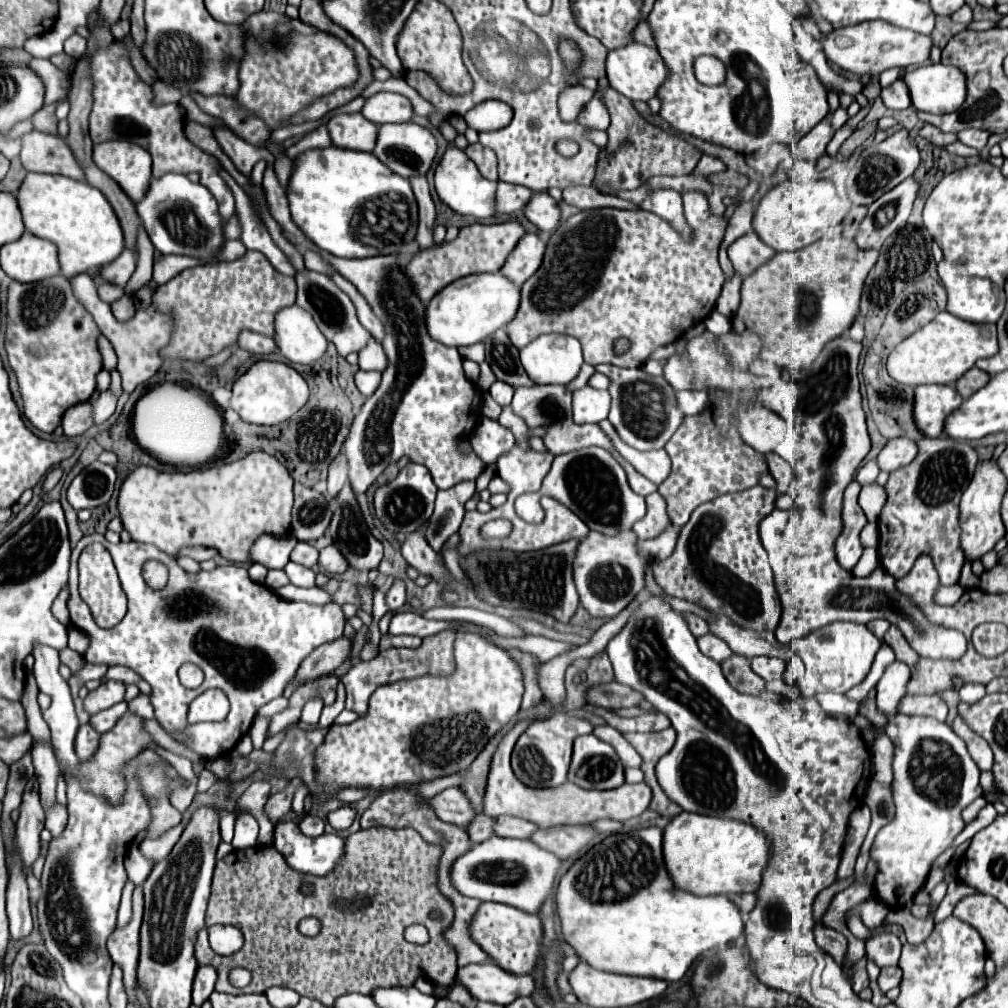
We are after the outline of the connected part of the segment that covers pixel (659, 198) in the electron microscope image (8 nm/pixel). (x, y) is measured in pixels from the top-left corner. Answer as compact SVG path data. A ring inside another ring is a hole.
M654 190L644 198L640 208L666 218L674 228L682 230L682 234L686 234L686 238L690 236L690 230L686 226L684 214L682 214L682 198L676 190Z

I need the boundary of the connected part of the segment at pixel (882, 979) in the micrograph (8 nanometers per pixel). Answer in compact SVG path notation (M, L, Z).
M890 966L886 970L880 970L880 976L878 976L878 984L880 984L880 990L886 994L890 988L896 988L902 980L902 970L898 966Z

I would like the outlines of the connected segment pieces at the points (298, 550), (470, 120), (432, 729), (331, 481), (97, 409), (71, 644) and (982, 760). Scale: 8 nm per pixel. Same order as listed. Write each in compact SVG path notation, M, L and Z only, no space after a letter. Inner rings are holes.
M298 542L290 554L290 560L296 564L302 564L306 568L312 568L318 562L318 550L314 546L310 546L308 542Z
M486 100L464 114L464 120L476 132L498 130L510 124L512 108L500 100Z
M456 632L454 640L456 668L450 676L418 676L380 686L370 696L366 716L352 724L332 724L324 742L316 750L316 784L322 790L366 788L372 792L388 790L404 784L430 782L434 778L468 770L474 758L484 750L488 740L510 724L518 714L524 694L524 672L506 650L486 642L474 632Z
M340 462L340 466L328 470L328 496L334 498L344 484L346 484L346 462Z
M102 392L98 400L90 400L92 404L92 420L94 426L100 426L102 422L106 422L114 410L116 410L116 398L110 392Z
M70 628L70 640L68 640L68 648L76 650L78 654L84 654L86 646L88 646L88 640L86 640L86 634L80 634L80 630L76 628Z
M960 718L954 720L952 730L966 742L966 748L968 748L972 760L978 764L978 768L980 770L992 770L994 756L992 756L992 750L988 746L988 742L984 738L980 738L978 734L974 734Z

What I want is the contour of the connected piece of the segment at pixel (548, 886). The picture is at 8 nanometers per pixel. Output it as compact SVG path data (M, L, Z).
M494 836L490 842L476 844L454 862L452 882L456 890L470 898L478 898L482 902L502 902L524 912L538 914L554 888L560 868L562 860L536 846L532 840Z

